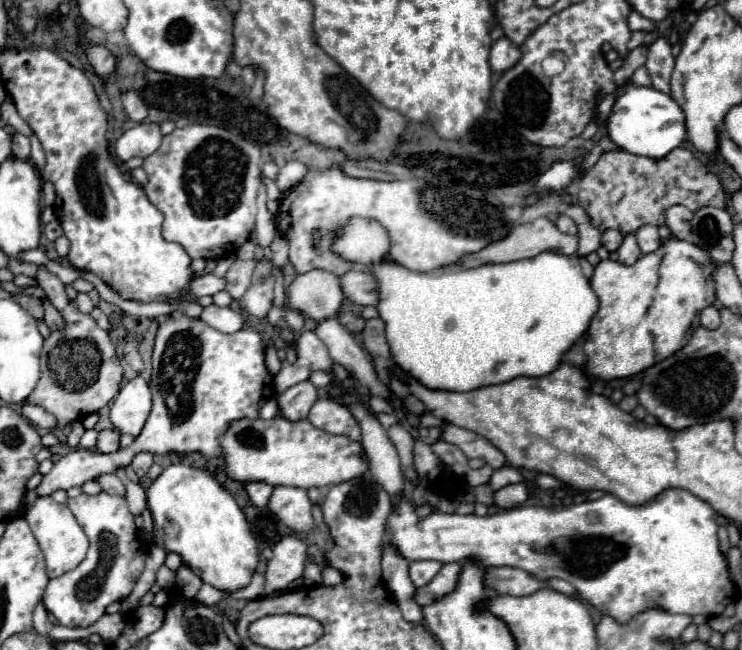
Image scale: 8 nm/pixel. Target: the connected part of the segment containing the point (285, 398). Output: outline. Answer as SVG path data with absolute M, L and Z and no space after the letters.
M301 381L293 387L289 387L285 393L279 395L279 409L281 415L289 421L305 419L313 403L319 399L317 389L309 381Z

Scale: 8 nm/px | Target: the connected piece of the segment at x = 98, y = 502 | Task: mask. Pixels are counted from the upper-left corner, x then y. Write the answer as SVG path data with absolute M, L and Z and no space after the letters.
M105 491L99 495L81 493L79 497L69 499L67 507L83 527L91 545L79 567L49 581L43 595L43 605L59 619L61 625L91 627L105 615L105 609L111 603L123 601L127 595L131 595L145 567L145 549L139 543L137 527L125 497Z

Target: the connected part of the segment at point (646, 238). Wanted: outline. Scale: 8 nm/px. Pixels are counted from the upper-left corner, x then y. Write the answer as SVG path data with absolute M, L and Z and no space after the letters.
M643 225L635 235L637 235L637 241L639 241L639 249L643 253L653 253L661 247L657 227L653 227L653 225Z

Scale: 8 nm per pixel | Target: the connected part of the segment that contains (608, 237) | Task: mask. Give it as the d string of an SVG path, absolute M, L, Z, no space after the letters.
M607 229L603 233L603 237L601 237L601 245L607 251L617 251L621 247L621 243L623 243L623 235L619 231L615 231L615 229Z

